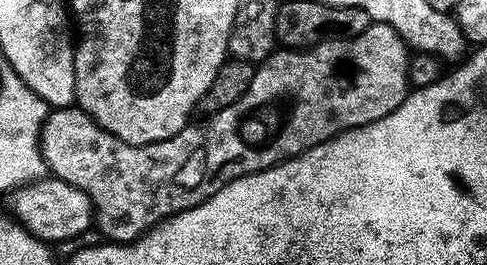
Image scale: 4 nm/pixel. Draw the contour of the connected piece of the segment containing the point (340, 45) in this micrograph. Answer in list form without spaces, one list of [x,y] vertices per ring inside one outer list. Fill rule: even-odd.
[[[372,22],[353,38],[329,38],[327,42],[317,42],[316,45],[301,50],[273,50],[269,58],[265,58],[253,69],[250,88],[246,88],[237,102],[230,104],[230,108],[222,108],[222,112],[211,115],[201,126],[185,126],[172,138],[152,142],[148,146],[135,146],[106,132],[87,112],[73,104],[61,106],[49,113],[40,133],[40,151],[44,163],[55,177],[86,192],[86,196],[92,201],[95,229],[107,241],[135,242],[157,222],[164,221],[171,214],[202,204],[207,198],[214,196],[214,192],[236,178],[275,166],[285,158],[294,158],[303,150],[314,148],[319,142],[330,140],[336,134],[365,126],[374,120],[382,120],[382,116],[390,116],[390,112],[394,112],[410,93],[409,57],[410,47],[404,43],[402,36],[398,36],[398,32],[394,32],[394,28],[384,22]],[[283,94],[292,94],[292,111],[289,112],[284,127],[281,130],[279,127],[267,144],[247,146],[242,133],[242,123],[246,116],[261,108],[268,108],[271,102],[278,101]]]

